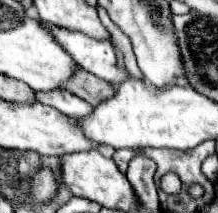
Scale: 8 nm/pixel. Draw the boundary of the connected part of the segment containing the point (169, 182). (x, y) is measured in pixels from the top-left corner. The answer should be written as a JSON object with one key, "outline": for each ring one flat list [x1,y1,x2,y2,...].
{"outline":[[167,172,165,176,161,176,161,190,165,190,165,192,179,192,177,186,181,186,181,180,179,180,177,174]]}

